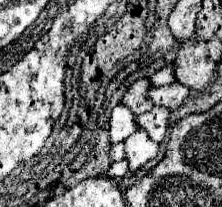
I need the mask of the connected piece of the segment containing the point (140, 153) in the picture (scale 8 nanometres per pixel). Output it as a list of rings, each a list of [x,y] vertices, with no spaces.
[[[138,129],[136,133],[132,133],[132,137],[128,137],[124,141],[124,151],[126,151],[126,161],[128,161],[128,175],[136,173],[146,161],[154,159],[158,153],[158,143],[148,139],[148,133],[144,133],[142,129]]]

